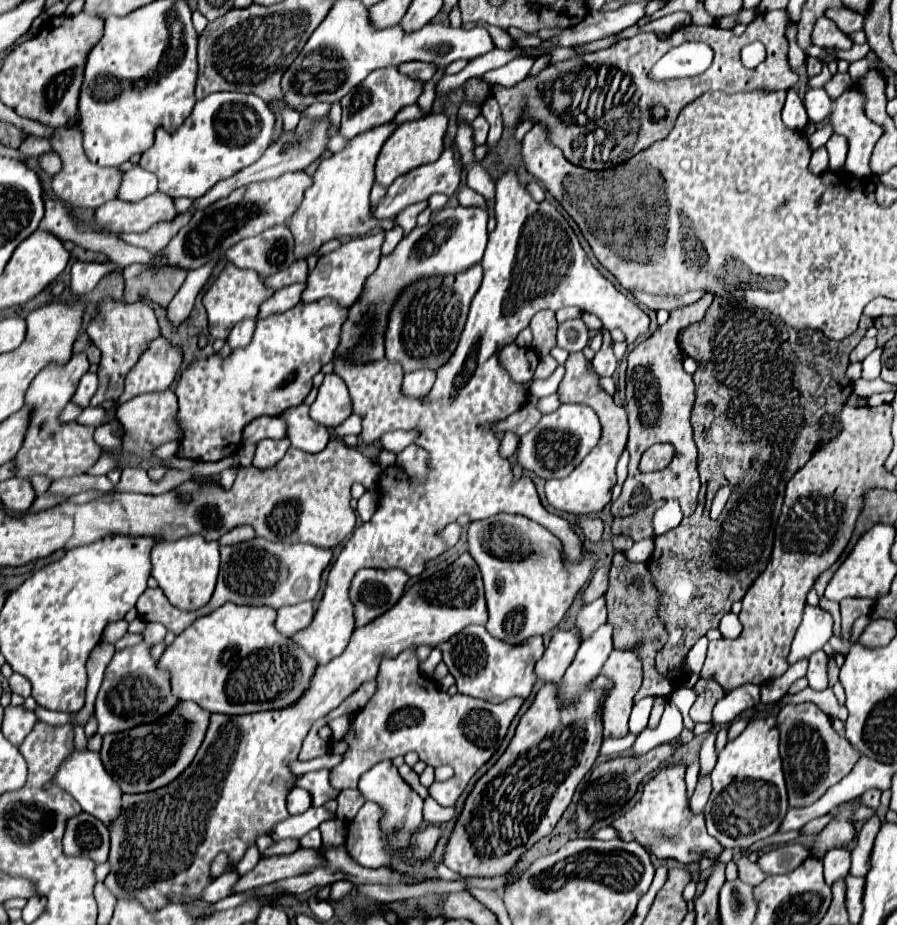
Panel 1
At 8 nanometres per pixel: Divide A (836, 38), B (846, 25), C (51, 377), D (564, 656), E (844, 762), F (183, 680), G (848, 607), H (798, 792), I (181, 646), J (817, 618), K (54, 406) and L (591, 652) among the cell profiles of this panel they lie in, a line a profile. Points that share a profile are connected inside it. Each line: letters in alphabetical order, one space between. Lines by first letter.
A
B
C K
D
E H
F I
G
J
L

